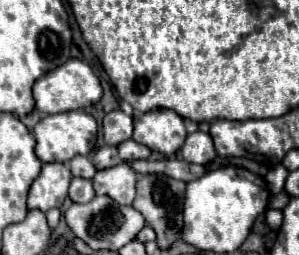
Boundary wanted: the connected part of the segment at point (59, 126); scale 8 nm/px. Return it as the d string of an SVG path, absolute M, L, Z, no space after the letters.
M64 112L64 114L54 114L42 118L36 128L34 128L34 138L36 138L36 156L42 164L48 162L70 162L74 156L90 156L96 144L96 120L86 114L86 112Z

